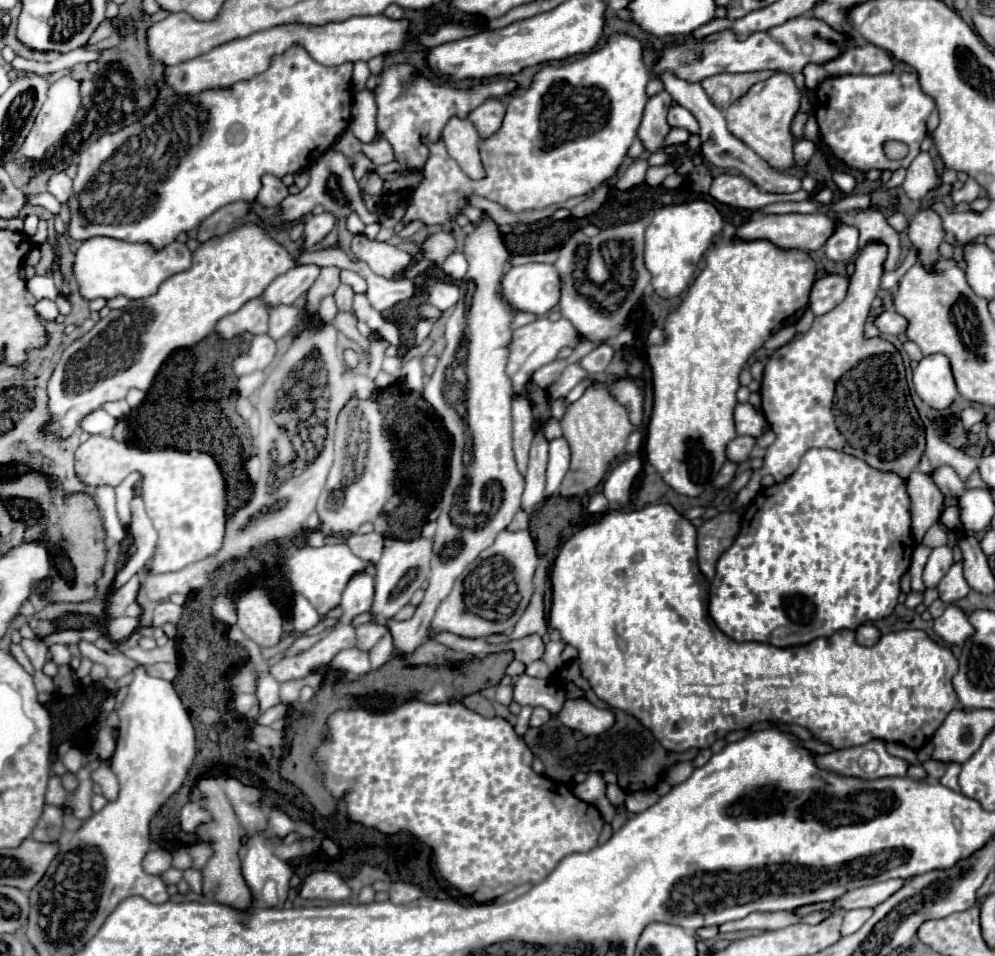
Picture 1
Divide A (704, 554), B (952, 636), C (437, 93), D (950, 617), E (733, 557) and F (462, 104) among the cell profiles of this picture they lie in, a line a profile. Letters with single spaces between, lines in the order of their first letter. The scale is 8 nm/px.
A
B D
C F
E

